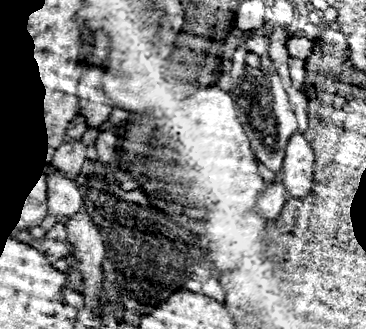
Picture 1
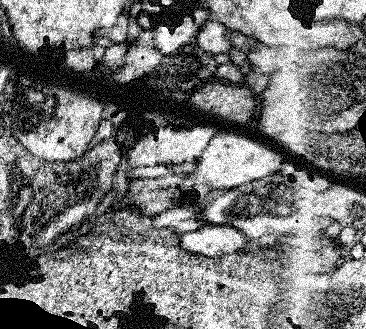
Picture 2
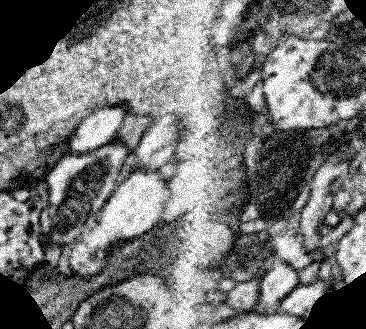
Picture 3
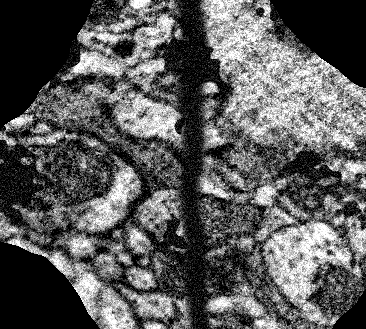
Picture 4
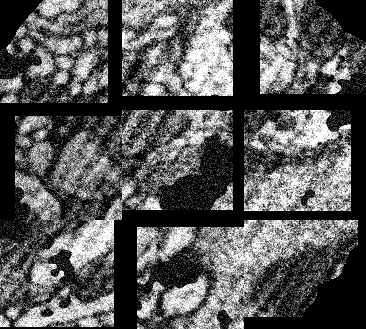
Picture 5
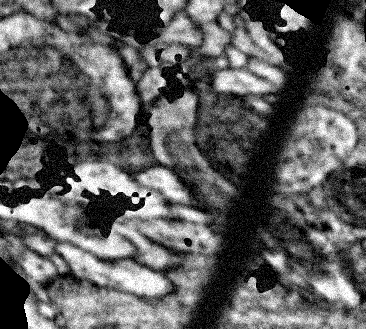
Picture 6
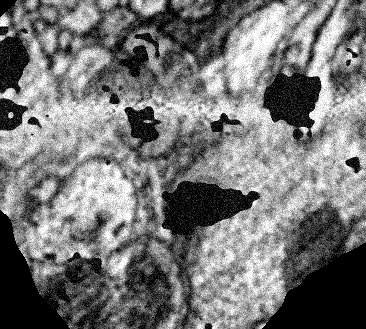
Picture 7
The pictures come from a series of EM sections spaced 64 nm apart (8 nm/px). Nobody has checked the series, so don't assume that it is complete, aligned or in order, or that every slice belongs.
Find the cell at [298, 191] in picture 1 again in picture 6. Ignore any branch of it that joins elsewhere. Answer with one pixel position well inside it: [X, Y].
[132, 278]

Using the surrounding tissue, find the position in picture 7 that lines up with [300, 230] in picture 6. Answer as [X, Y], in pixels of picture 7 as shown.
[138, 278]

